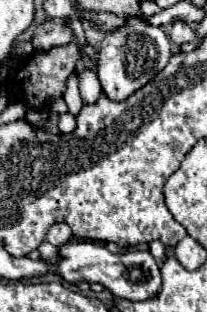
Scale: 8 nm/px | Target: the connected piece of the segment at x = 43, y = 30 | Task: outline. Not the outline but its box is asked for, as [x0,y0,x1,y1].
[33,19,73,51]

